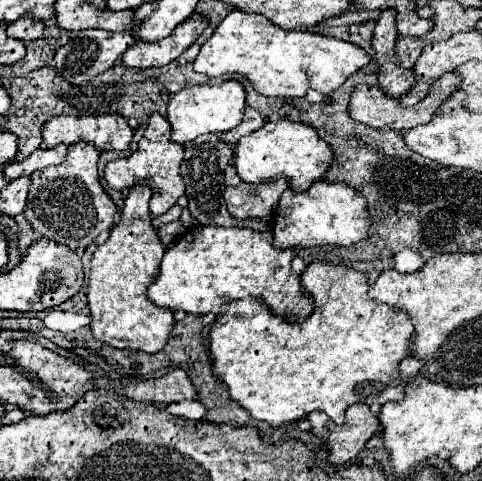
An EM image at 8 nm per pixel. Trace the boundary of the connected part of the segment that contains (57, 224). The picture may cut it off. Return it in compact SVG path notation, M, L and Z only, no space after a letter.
M74 143L60 165L32 173L24 217L36 235L82 253L102 231L114 225L118 209L98 181L98 155L100 151L92 143Z

